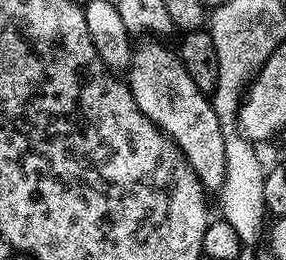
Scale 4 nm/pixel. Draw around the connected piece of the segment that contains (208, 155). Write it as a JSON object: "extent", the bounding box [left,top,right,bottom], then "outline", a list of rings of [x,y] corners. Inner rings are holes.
{"extent":[127,42,225,191],"outline":[[[145,42],[141,47],[134,49],[131,54],[131,61],[127,67],[127,85],[132,94],[137,109],[150,118],[173,142],[176,143],[181,153],[193,167],[194,173],[198,175],[206,191],[220,191],[225,179],[225,153],[223,152],[223,132],[217,119],[217,113],[213,111],[212,101],[199,88],[195,88],[195,80],[187,76],[187,68],[181,63],[181,55],[176,49],[164,46],[161,42]],[[181,110],[197,110],[195,118],[187,122],[187,116],[181,114]]]}

